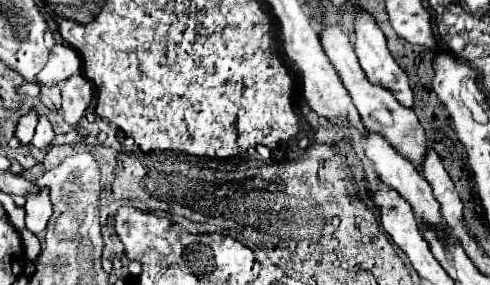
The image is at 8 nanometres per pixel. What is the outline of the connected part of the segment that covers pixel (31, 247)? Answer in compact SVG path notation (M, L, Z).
M20 229L18 235L20 235L20 239L22 239L26 259L32 259L32 261L34 261L34 257L36 257L38 251L40 251L40 241L38 241L38 237L36 237L34 233L30 233L28 229Z

